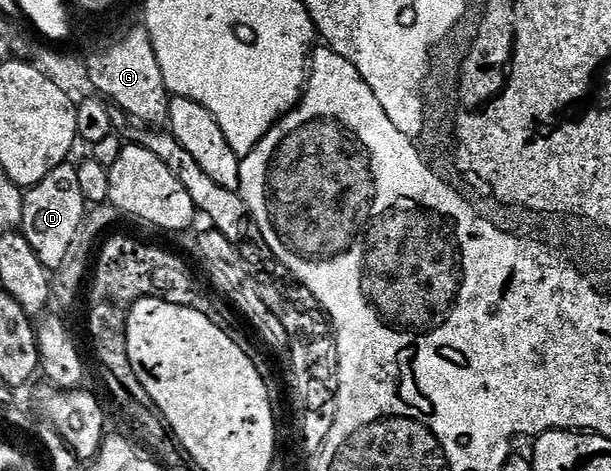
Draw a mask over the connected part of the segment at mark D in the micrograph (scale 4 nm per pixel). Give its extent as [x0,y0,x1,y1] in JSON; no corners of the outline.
[20,161,87,269]

